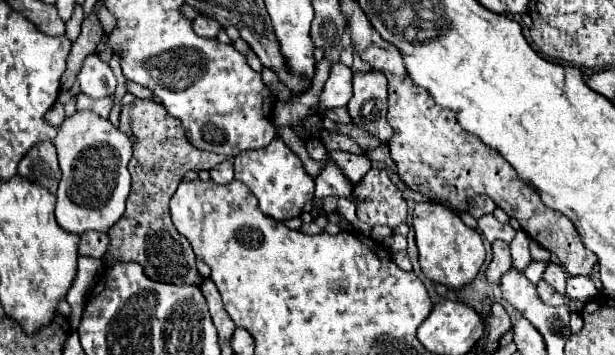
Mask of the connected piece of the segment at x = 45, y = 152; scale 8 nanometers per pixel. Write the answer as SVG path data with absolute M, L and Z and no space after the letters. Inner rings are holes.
M40 143L34 145L24 161L18 165L18 175L30 183L36 183L50 193L56 191L56 185L60 181L60 167L56 161L56 149L52 143Z

